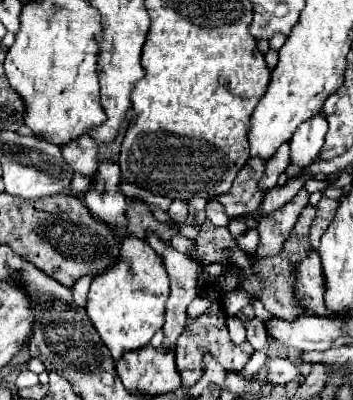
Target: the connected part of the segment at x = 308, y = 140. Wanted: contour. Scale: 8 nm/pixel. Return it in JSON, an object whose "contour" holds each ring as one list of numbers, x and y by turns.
{"contour":[[318,112,314,118,302,122,290,140,290,160,296,166,308,166,320,148,324,146,324,136,328,130,326,116]]}

